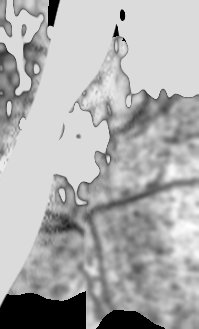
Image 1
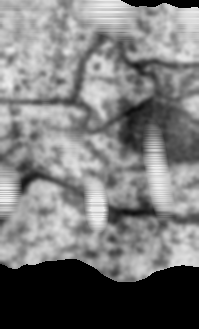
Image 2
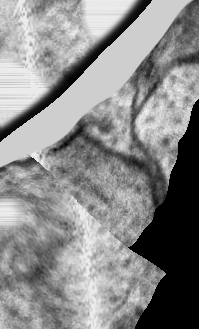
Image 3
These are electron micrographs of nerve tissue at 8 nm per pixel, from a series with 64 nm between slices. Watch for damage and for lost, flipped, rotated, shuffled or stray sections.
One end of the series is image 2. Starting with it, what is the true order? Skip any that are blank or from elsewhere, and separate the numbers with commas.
2, 3, 1

